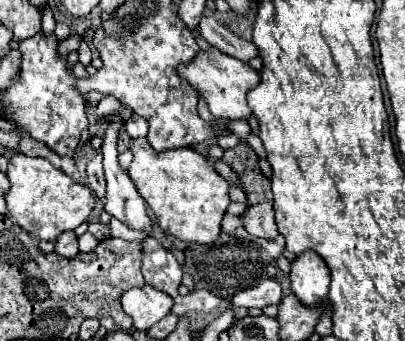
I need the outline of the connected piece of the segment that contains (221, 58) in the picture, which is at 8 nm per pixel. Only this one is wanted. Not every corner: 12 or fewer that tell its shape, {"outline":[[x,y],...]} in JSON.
{"outline":[[216,48],[178,74],[214,116],[252,114],[246,92],[260,74]]}

